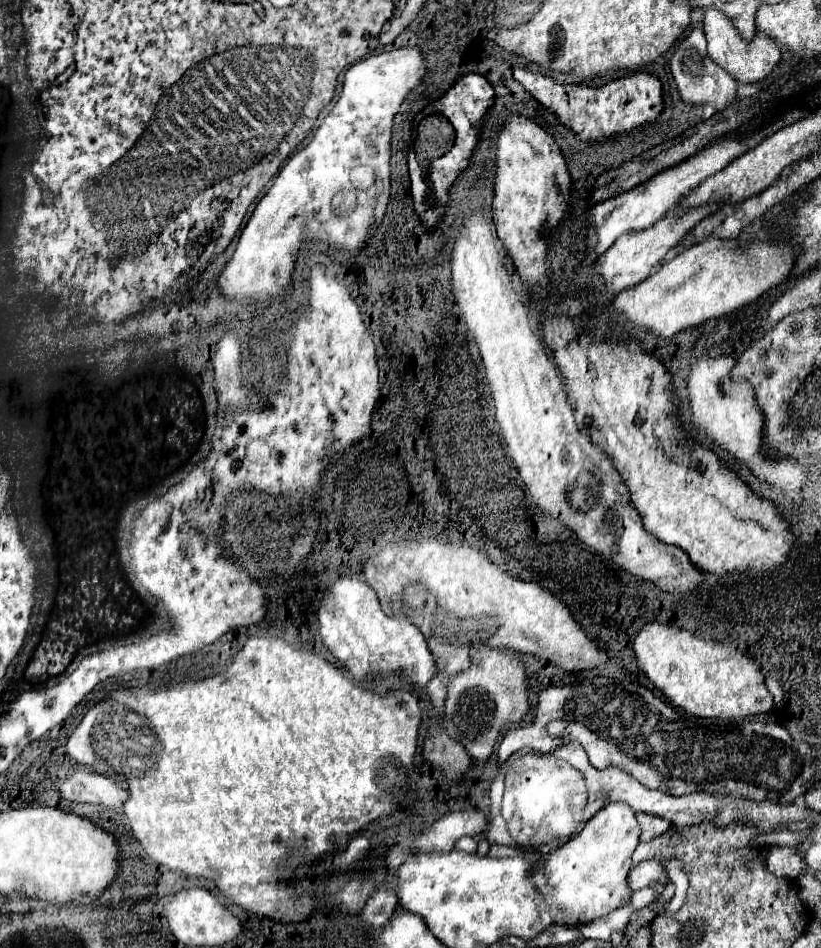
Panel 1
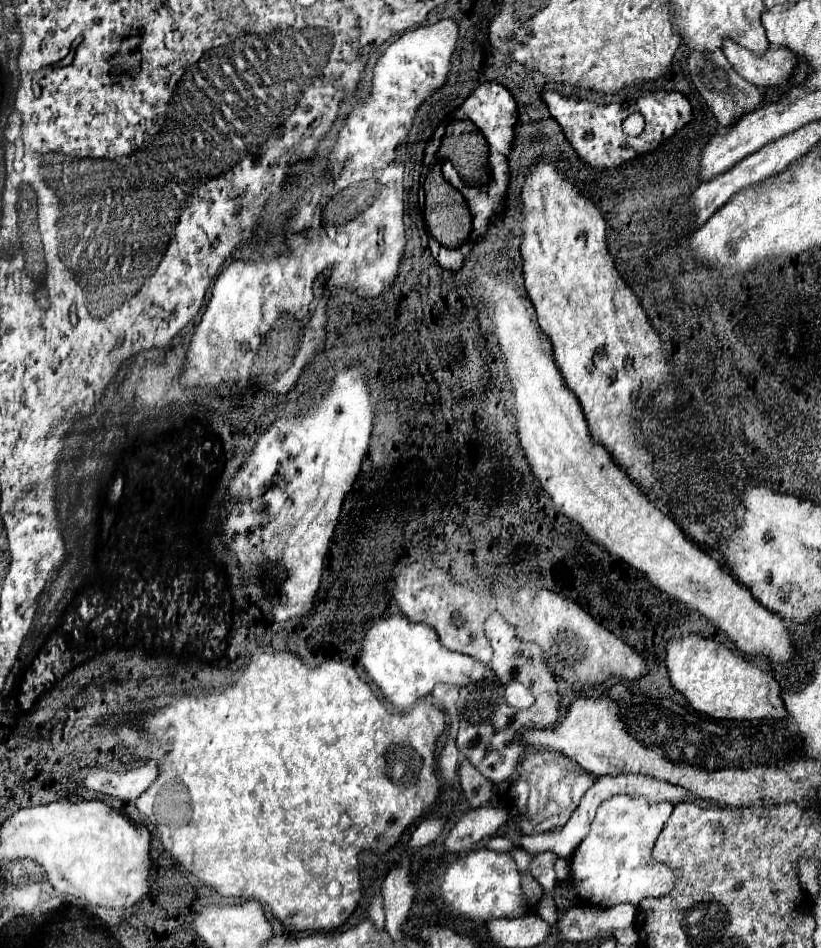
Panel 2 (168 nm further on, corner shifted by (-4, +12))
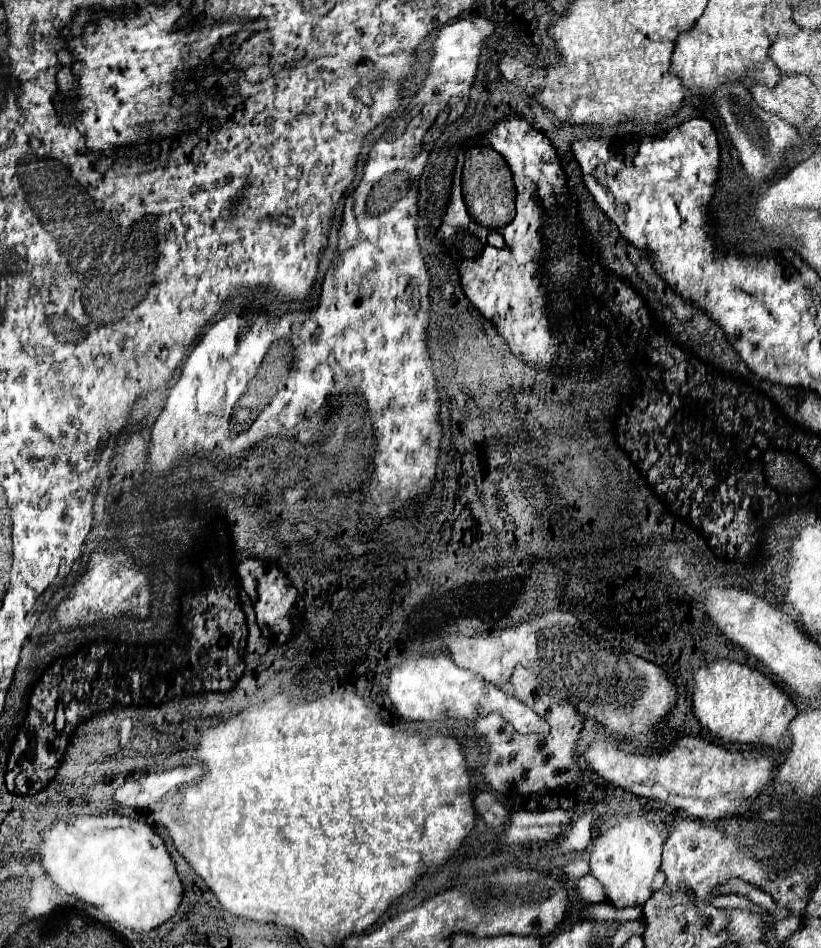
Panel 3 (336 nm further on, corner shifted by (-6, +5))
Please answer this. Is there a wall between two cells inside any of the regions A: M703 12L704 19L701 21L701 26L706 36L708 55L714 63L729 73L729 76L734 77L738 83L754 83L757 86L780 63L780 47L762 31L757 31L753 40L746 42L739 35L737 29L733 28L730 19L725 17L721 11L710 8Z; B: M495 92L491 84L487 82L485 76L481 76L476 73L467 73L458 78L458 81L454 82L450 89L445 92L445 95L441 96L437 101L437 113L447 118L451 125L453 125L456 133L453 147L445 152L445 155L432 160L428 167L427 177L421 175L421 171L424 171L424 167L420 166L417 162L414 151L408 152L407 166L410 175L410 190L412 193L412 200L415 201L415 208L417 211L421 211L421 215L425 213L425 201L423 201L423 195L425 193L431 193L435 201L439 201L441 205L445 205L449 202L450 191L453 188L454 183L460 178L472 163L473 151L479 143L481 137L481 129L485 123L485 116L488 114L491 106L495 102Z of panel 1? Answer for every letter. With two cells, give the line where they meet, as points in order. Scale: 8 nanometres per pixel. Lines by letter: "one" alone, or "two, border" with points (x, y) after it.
A: one
B: one

